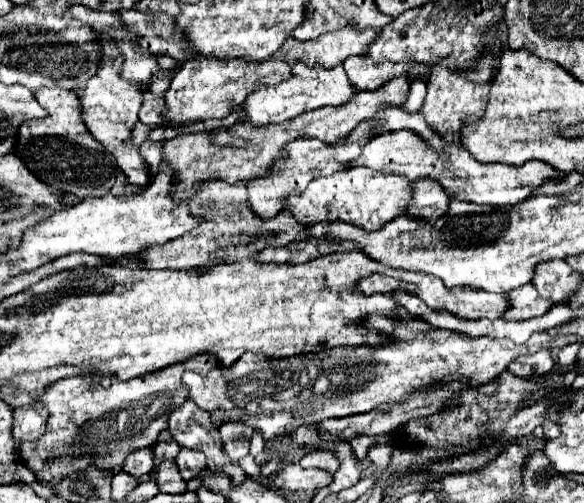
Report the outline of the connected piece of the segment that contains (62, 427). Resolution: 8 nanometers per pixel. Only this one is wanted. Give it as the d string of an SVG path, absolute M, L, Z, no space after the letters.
M200 354L192 360L184 360L184 364L152 372L152 376L138 376L136 380L126 382L112 380L110 388L90 384L86 376L60 380L40 398L40 402L50 410L46 434L36 444L24 442L20 446L20 454L38 480L50 486L88 466L96 466L100 470L122 466L124 458L134 450L154 446L158 434L168 428L170 412L188 400L188 392L184 392L182 386L182 374L192 370L205 376L218 364L216 357Z

